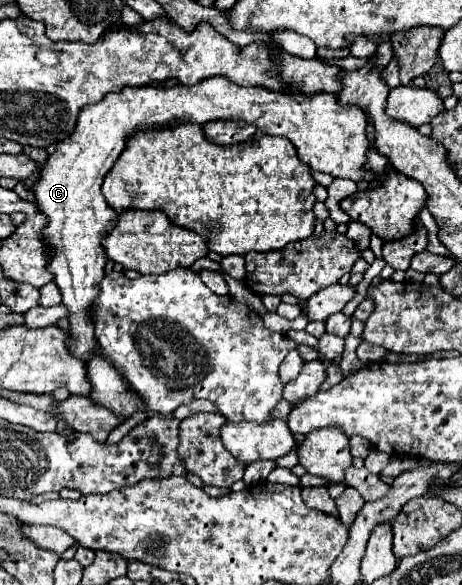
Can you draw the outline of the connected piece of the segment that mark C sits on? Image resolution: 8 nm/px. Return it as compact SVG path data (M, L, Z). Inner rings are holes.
M211 76L201 80L195 86L183 86L177 84L173 88L161 88L161 86L143 86L143 88L123 88L121 92L115 94L107 94L103 100L99 100L97 104L89 104L83 106L83 110L79 110L77 116L77 124L73 128L71 134L67 134L63 140L59 140L55 144L55 152L47 156L47 160L41 164L39 170L39 180L31 186L33 198L37 208L47 216L47 226L43 228L43 236L41 240L47 246L47 270L55 276L55 284L61 290L61 304L69 310L67 318L69 318L69 352L75 358L85 360L87 366L87 380L91 384L91 392L89 392L89 400L97 406L103 406L107 410L111 410L113 414L117 414L119 418L129 420L137 410L143 408L143 398L133 390L133 386L129 386L129 382L125 380L125 376L101 354L101 348L97 346L95 334L93 334L93 302L97 298L97 294L101 292L99 282L105 276L105 250L101 246L101 240L105 238L105 234L109 234L109 230L113 228L113 224L117 222L117 212L105 202L103 194L101 194L101 184L105 174L111 170L111 166L115 164L115 160L121 156L121 152L127 148L127 138L131 138L131 134L143 132L143 130L157 130L157 128L173 128L177 124L207 124L213 120L243 120L251 126L257 126L259 132L267 134L267 136L285 136L293 142L293 146L299 152L301 162L305 162L311 170L317 172L325 172L331 174L333 178L349 178L349 180L371 180L373 174L363 172L363 164L365 164L365 152L369 148L369 140L365 136L365 126L367 126L367 116L363 114L363 110L359 106L343 106L337 102L335 94L287 94L287 92L273 92L261 86L239 86L235 82L231 82L225 76Z

